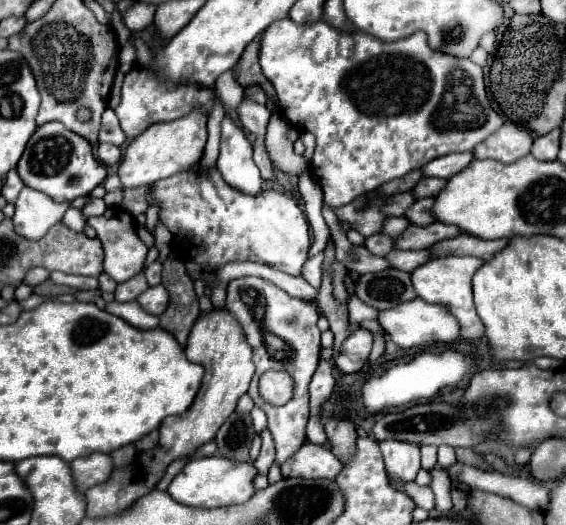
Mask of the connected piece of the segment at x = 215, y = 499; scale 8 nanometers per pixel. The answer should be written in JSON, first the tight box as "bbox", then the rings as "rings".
{"bbox":[168,456,256,508],"rings":[[[210,456],[210,458],[198,458],[190,460],[180,474],[170,482],[168,494],[184,506],[192,508],[218,508],[218,506],[230,506],[230,504],[242,504],[246,502],[256,490],[252,486],[252,478],[256,476],[256,468],[252,464],[234,462],[222,456]]]}

